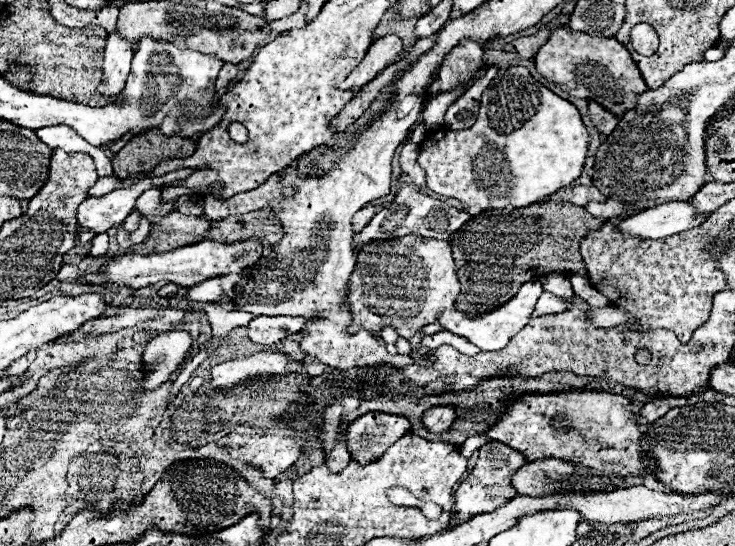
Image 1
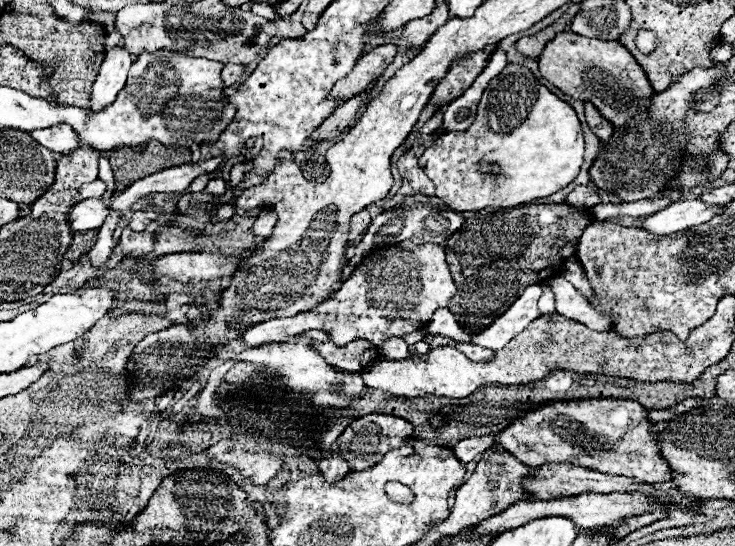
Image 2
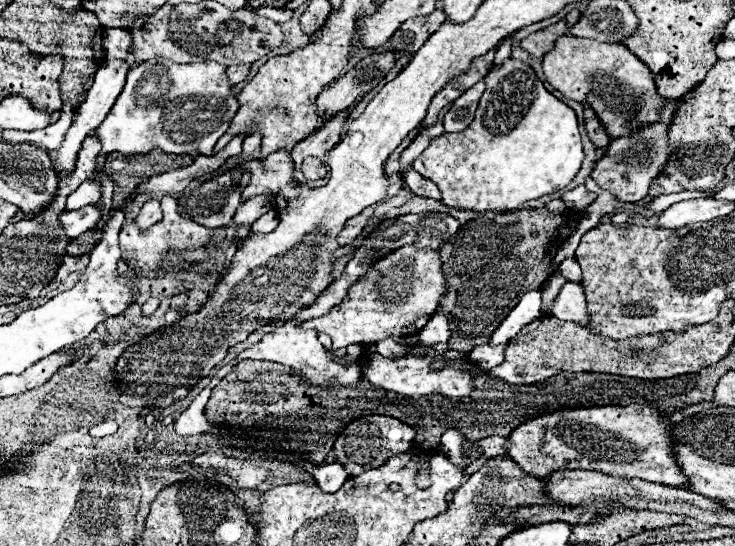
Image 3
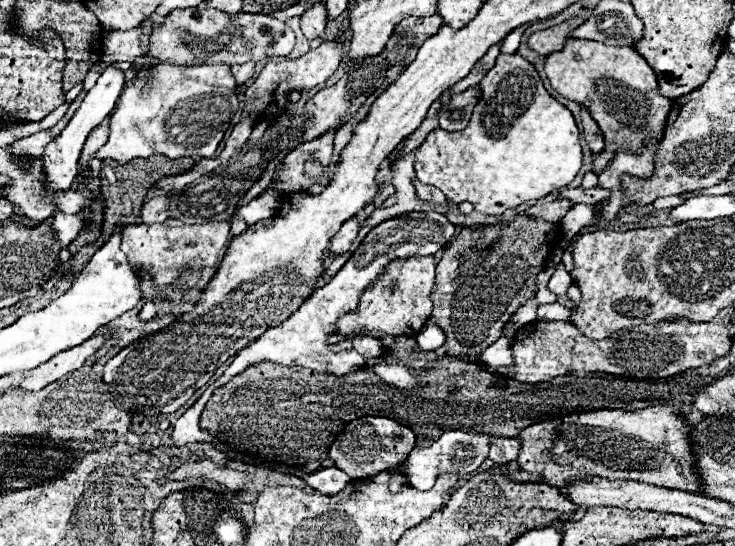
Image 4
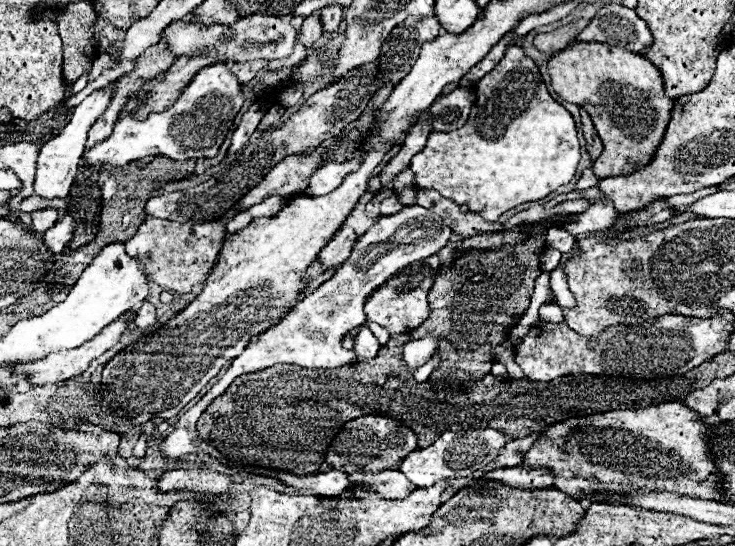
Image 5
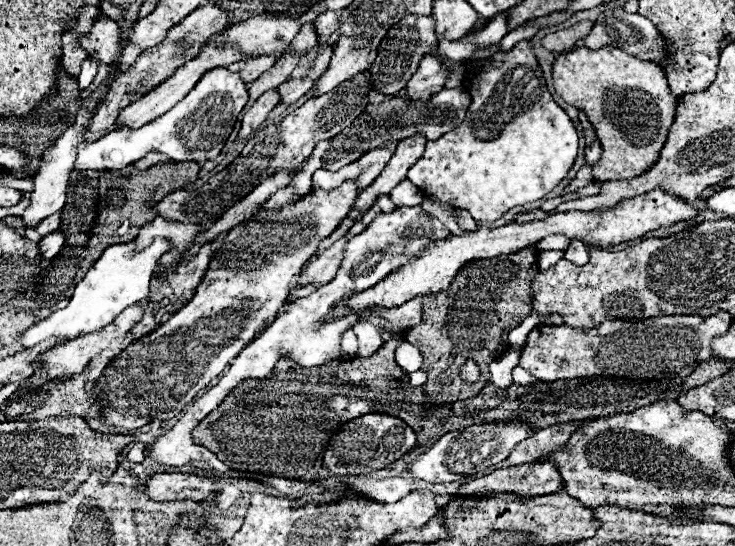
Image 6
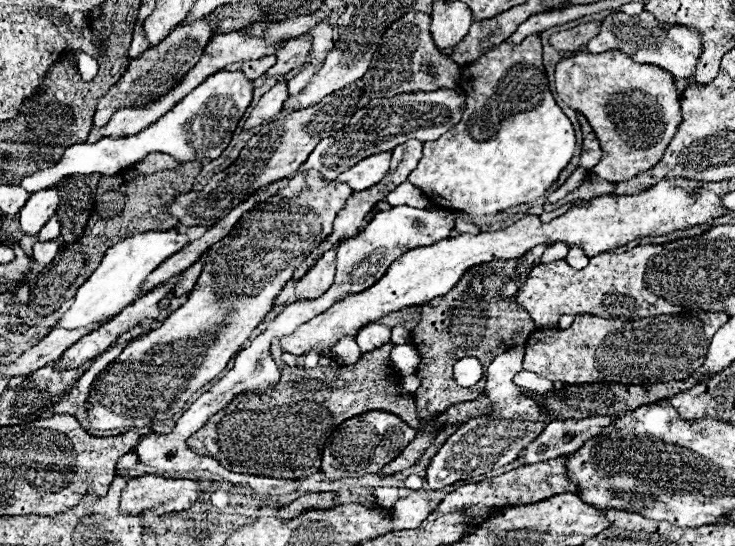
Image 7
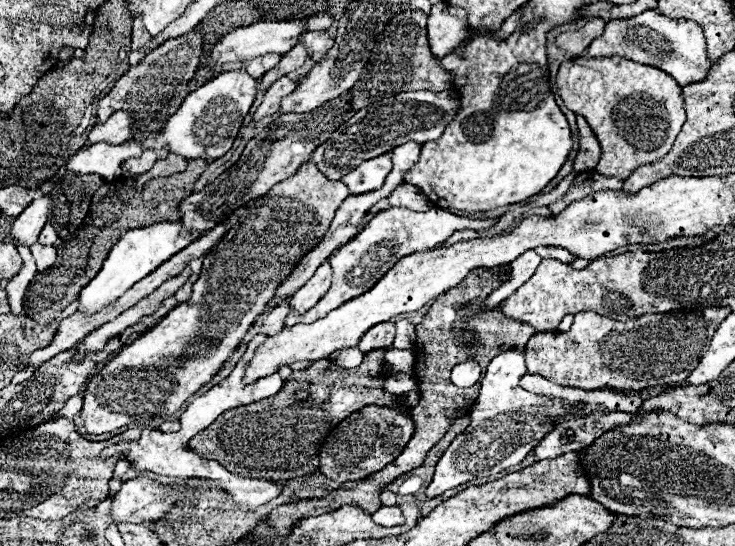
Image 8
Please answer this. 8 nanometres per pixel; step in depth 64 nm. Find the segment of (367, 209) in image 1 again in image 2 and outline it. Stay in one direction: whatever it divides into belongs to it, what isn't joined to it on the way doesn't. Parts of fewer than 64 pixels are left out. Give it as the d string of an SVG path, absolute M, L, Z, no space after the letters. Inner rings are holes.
M362 210L362 212L354 214L354 216L352 216L352 220L350 220L348 242L352 242L356 236L360 236L360 234L370 226L370 222L372 222L372 216L370 216L370 212L368 212L368 210Z

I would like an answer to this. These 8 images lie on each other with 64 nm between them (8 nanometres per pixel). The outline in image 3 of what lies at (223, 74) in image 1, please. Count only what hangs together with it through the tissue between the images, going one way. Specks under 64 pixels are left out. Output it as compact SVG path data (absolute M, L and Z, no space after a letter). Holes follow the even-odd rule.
M238 64L238 66L230 66L230 68L226 70L226 74L228 74L230 84L240 84L240 82L244 82L244 80L248 78L248 74L250 74L250 64Z

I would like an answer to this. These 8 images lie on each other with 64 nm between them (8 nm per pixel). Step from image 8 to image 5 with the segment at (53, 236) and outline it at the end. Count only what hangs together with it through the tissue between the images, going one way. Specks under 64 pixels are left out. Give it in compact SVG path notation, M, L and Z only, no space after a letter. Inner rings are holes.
M48 208L42 212L32 212L32 228L34 232L46 232L48 228L52 228L58 222L58 210Z

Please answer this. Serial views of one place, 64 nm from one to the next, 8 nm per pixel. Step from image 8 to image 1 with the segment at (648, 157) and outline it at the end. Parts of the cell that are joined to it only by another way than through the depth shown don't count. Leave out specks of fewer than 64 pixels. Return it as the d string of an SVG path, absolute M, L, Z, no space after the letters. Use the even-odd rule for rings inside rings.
M568 26L552 30L550 40L538 50L534 62L536 70L546 80L554 82L574 98L592 98L608 112L614 112L616 118L634 110L638 106L638 96L648 88L630 52L618 40L588 36L574 32Z

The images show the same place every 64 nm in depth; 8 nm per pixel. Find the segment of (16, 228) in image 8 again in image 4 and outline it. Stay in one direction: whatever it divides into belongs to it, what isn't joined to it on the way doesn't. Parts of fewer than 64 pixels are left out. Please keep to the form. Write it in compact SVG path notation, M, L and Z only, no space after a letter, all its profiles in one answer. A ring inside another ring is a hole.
M106 68L102 72L102 76L98 78L96 86L86 94L86 98L82 100L82 104L78 106L78 110L74 112L74 116L70 118L68 126L44 148L44 154L42 154L42 174L46 176L44 180L44 188L46 190L52 190L52 192L64 192L72 186L72 180L76 178L78 174L78 160L80 160L80 152L84 148L84 142L88 138L88 134L92 132L94 126L98 126L112 110L114 110L114 104L124 88L124 72L118 70L118 68Z

